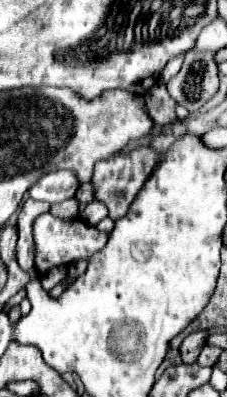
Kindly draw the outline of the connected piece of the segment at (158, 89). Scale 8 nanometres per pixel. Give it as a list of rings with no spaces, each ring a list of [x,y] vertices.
[[[157,81],[153,85],[153,89],[145,95],[145,105],[151,107],[149,109],[149,117],[153,117],[153,121],[157,125],[167,125],[175,121],[175,101],[167,95],[167,87],[165,83]]]

